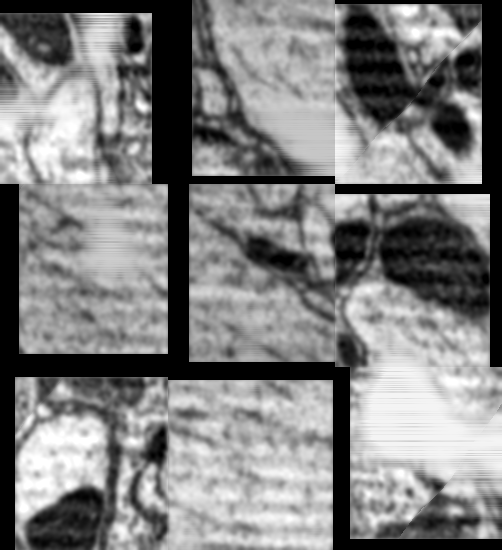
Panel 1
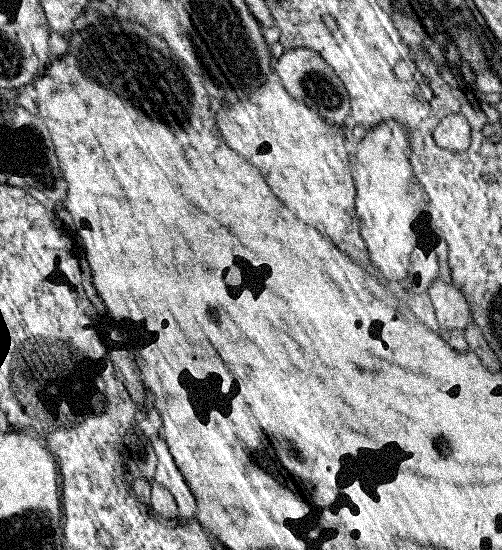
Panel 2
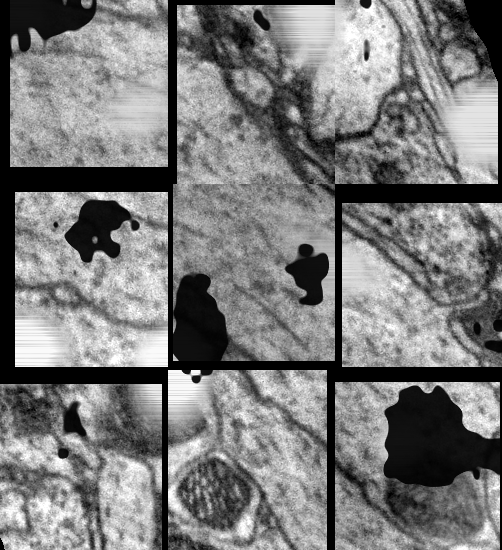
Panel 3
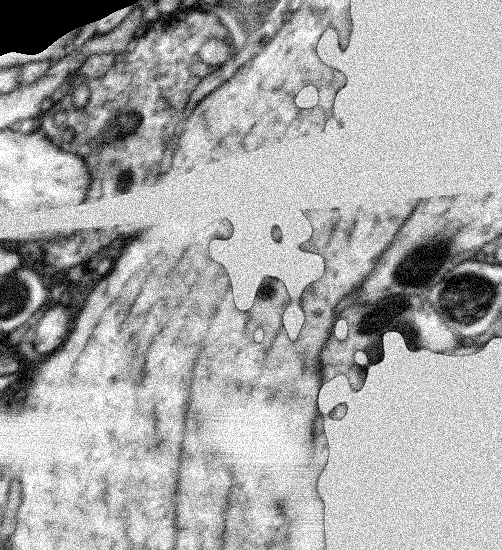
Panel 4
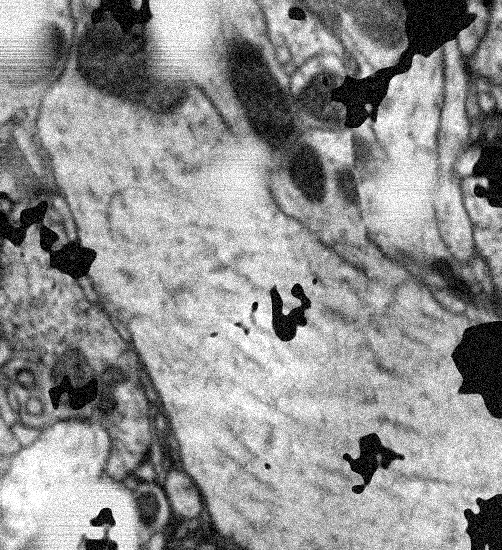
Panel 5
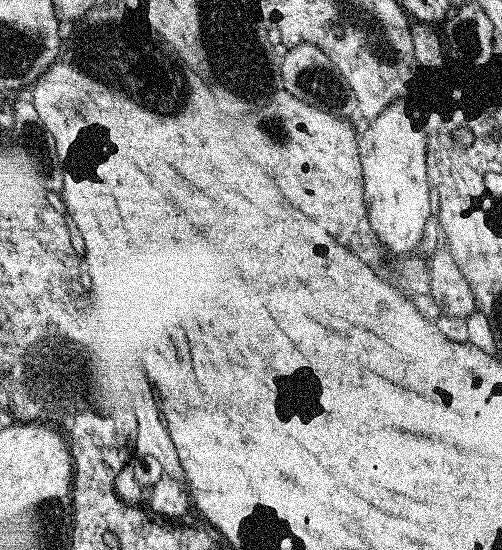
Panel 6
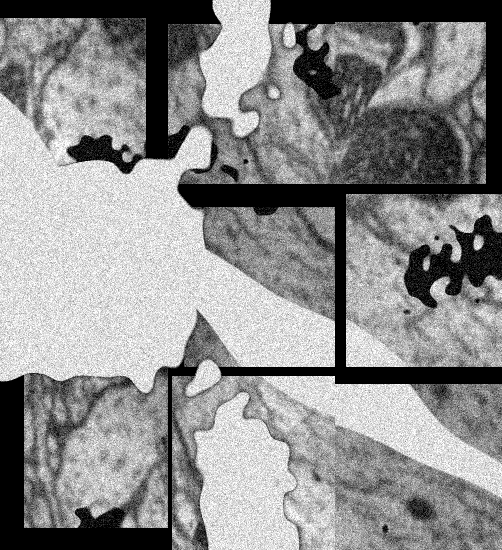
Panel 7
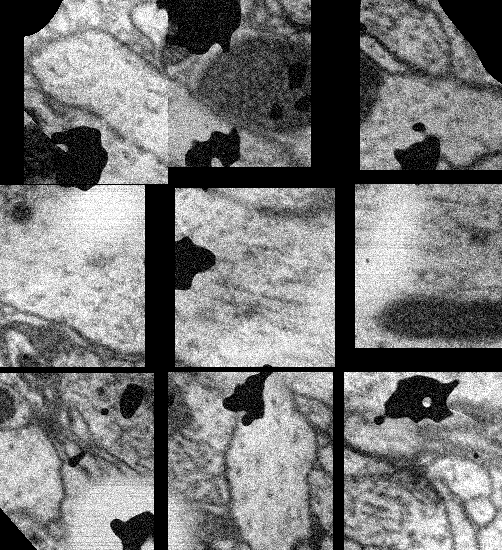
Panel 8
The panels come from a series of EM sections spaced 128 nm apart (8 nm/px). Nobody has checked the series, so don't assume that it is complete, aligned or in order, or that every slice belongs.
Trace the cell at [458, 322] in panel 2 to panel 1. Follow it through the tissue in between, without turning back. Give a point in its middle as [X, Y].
[319, 231]

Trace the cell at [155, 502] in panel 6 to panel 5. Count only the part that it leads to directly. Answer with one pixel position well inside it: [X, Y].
[184, 497]

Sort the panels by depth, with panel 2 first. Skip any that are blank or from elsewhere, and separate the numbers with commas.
2, 6, 1, 5, 4, 3, 7, 8

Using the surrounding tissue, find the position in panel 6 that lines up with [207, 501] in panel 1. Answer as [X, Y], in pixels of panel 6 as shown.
[363, 504]

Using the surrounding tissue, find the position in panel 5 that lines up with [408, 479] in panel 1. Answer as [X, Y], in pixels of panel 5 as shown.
[72, 309]

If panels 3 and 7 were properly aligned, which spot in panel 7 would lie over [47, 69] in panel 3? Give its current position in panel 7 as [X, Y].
[394, 530]

